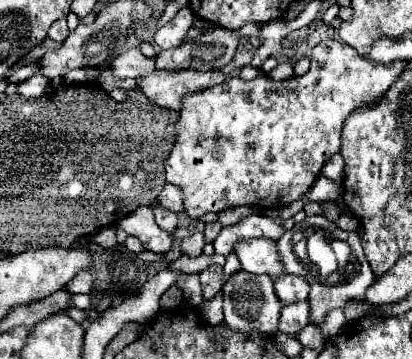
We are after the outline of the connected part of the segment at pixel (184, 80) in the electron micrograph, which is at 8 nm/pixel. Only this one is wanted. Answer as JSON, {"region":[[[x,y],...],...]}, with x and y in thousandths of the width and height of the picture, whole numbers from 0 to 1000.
{"region":[[[376,195],[333,223],[337,251],[371,279],[376,290],[439,312],[439,273],[468,256],[488,256],[546,228],[546,206],[536,195],[512,201],[473,201],[444,195],[439,206],[381,206]]]}

